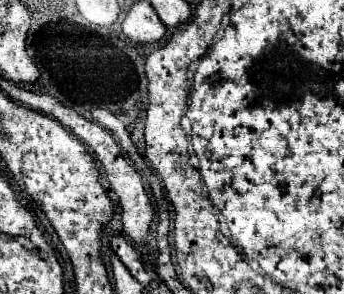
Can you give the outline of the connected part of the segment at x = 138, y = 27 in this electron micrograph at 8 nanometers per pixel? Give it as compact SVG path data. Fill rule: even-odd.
M138 1L122 21L124 35L134 43L158 43L166 35L164 23L158 19L148 1Z

